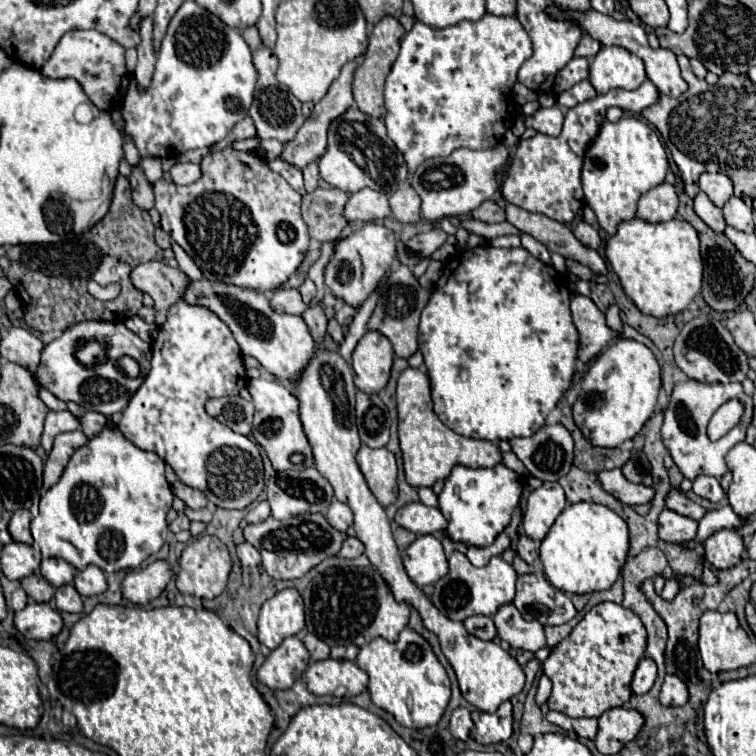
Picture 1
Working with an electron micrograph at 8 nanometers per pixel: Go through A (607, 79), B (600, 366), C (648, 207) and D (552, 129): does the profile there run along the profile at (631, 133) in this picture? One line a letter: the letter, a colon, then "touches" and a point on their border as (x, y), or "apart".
A: apart
B: apart
C: touches (645, 193)
D: apart

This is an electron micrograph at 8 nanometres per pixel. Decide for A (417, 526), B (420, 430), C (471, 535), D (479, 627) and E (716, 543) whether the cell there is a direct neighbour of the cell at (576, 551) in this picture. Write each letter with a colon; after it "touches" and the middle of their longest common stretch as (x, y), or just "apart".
A: apart
B: apart
C: apart
D: apart
E: apart

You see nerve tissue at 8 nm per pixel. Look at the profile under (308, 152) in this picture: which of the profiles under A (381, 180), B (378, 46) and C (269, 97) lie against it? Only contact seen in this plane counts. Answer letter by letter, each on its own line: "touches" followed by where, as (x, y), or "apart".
A: touches (328, 130)
B: touches (352, 80)
C: touches (296, 132)

